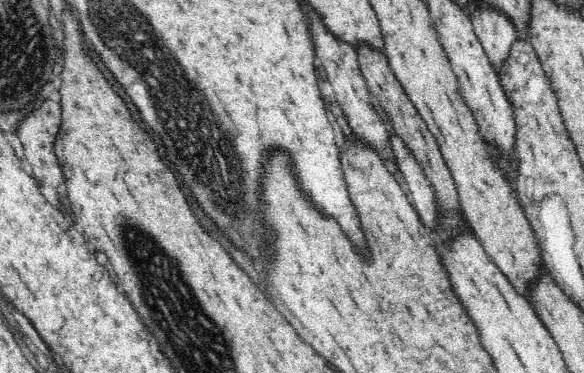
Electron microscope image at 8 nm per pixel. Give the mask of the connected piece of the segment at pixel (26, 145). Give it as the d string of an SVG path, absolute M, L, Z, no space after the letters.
M42 101L38 109L34 109L22 123L20 123L20 129L18 129L18 137L22 141L22 147L24 151L24 157L26 157L26 163L30 163L32 167L32 175L34 179L41 182L41 185L49 185L58 188L62 184L64 185L66 178L64 178L64 172L62 172L62 166L56 158L54 153L54 141L56 141L56 135L60 131L60 119L62 111L60 111L60 105L54 103L54 101Z

